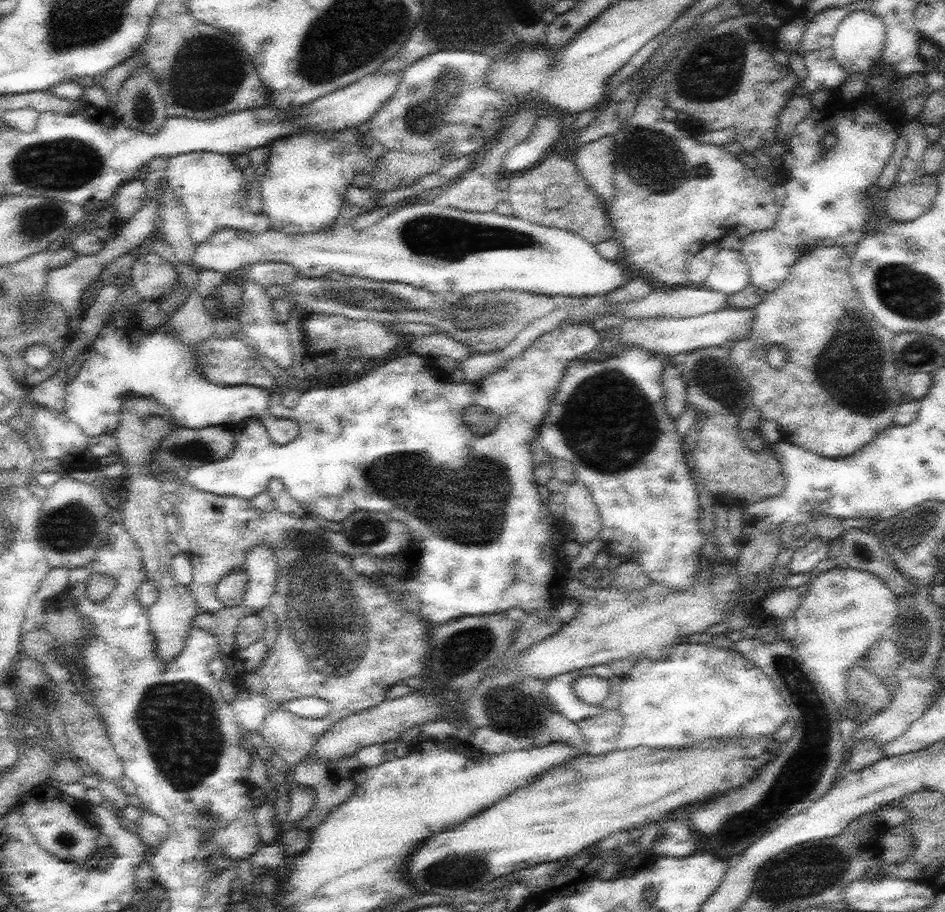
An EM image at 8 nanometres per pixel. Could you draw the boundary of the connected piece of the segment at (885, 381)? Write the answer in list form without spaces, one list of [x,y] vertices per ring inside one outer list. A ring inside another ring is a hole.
[[[835,244],[831,247],[818,246],[800,256],[789,270],[789,277],[784,280],[782,286],[768,293],[764,300],[757,304],[757,315],[751,335],[747,339],[735,342],[734,346],[731,347],[731,361],[739,368],[739,373],[746,379],[747,384],[751,386],[751,404],[759,410],[762,422],[774,420],[778,424],[779,434],[781,434],[780,440],[785,440],[790,444],[801,446],[804,450],[810,450],[814,454],[828,458],[850,456],[873,441],[878,434],[884,430],[889,430],[890,426],[894,424],[898,405],[906,398],[904,380],[902,374],[900,374],[900,378],[896,378],[898,368],[896,368],[894,356],[892,356],[895,334],[884,328],[879,320],[876,320],[876,317],[865,307],[858,290],[854,288],[849,271],[851,255],[842,245]],[[773,344],[783,346],[789,353],[786,364],[782,368],[774,368],[767,361],[767,348]]]

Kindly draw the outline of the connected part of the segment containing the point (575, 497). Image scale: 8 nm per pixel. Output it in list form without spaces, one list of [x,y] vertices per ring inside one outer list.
[[[579,477],[564,489],[565,520],[570,522],[571,530],[576,534],[578,544],[588,544],[599,536],[602,521],[601,514],[590,489]]]

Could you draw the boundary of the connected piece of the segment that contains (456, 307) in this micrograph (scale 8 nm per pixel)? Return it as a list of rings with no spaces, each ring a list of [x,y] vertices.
[[[502,290],[464,297],[456,303],[445,303],[444,320],[450,320],[454,328],[448,332],[462,344],[469,346],[472,355],[499,351],[508,346],[521,330],[538,318],[549,315],[557,308],[557,300],[548,294],[534,294],[522,290]]]

